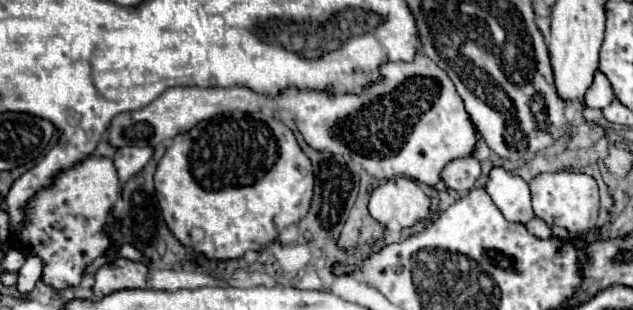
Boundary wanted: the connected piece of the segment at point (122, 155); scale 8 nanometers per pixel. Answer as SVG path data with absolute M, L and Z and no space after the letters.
M118 148L114 154L114 164L120 182L126 182L134 174L138 174L150 158L152 158L152 148Z

